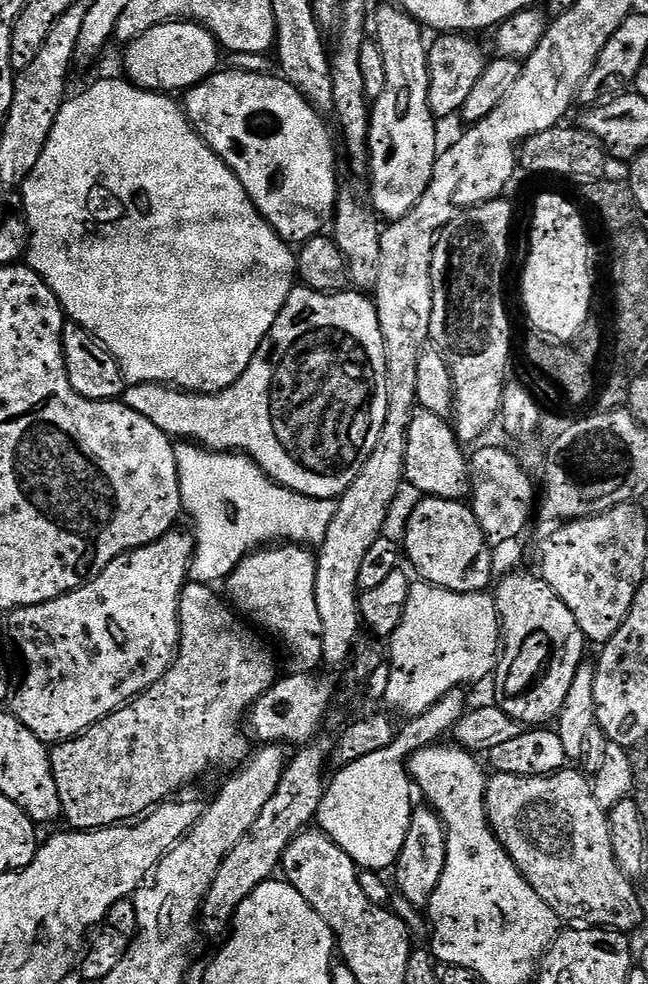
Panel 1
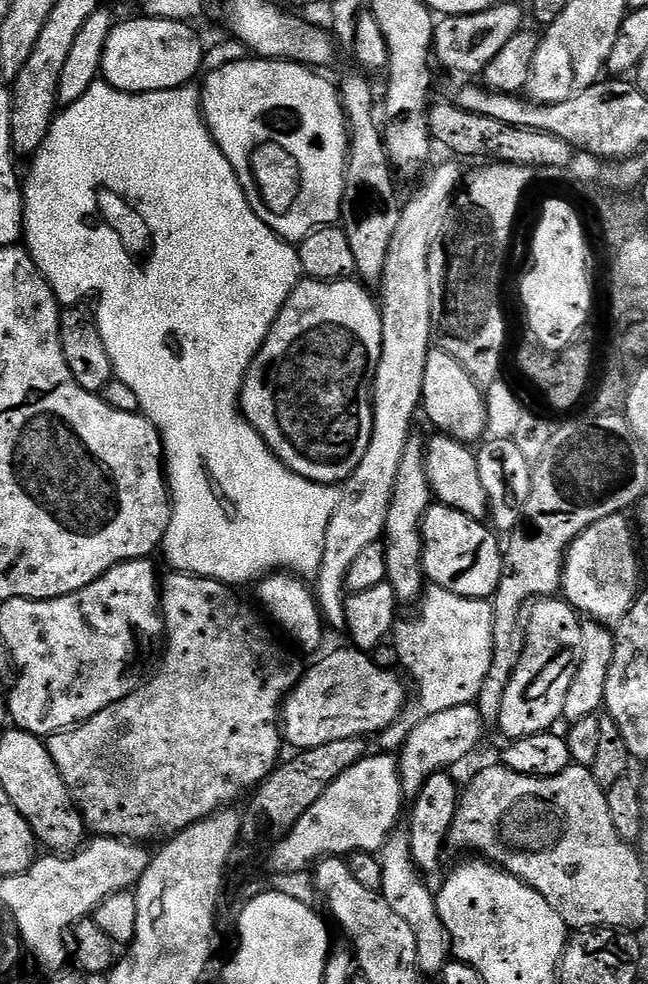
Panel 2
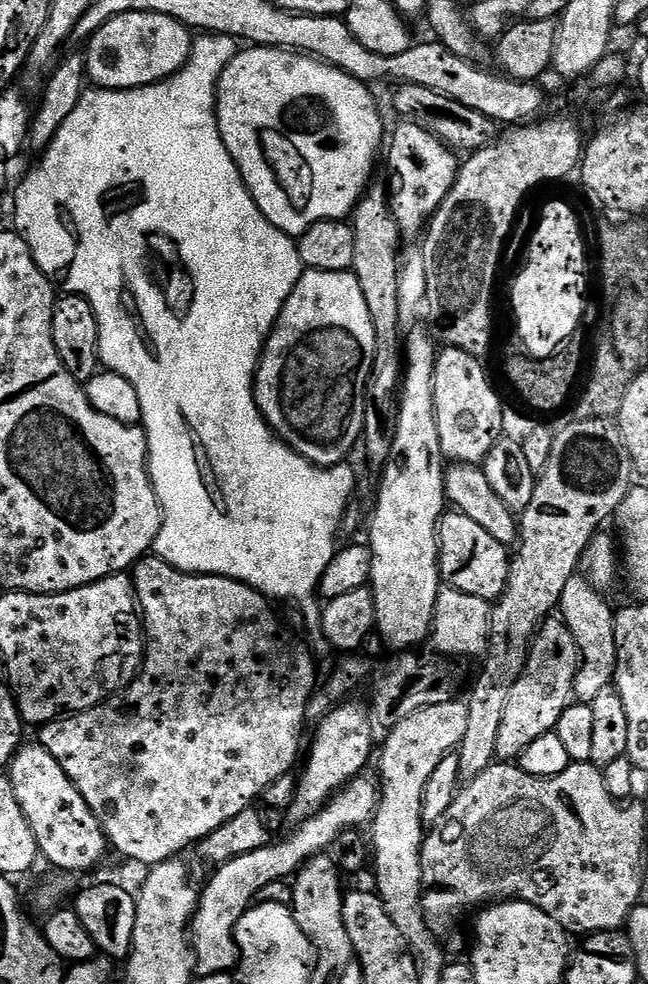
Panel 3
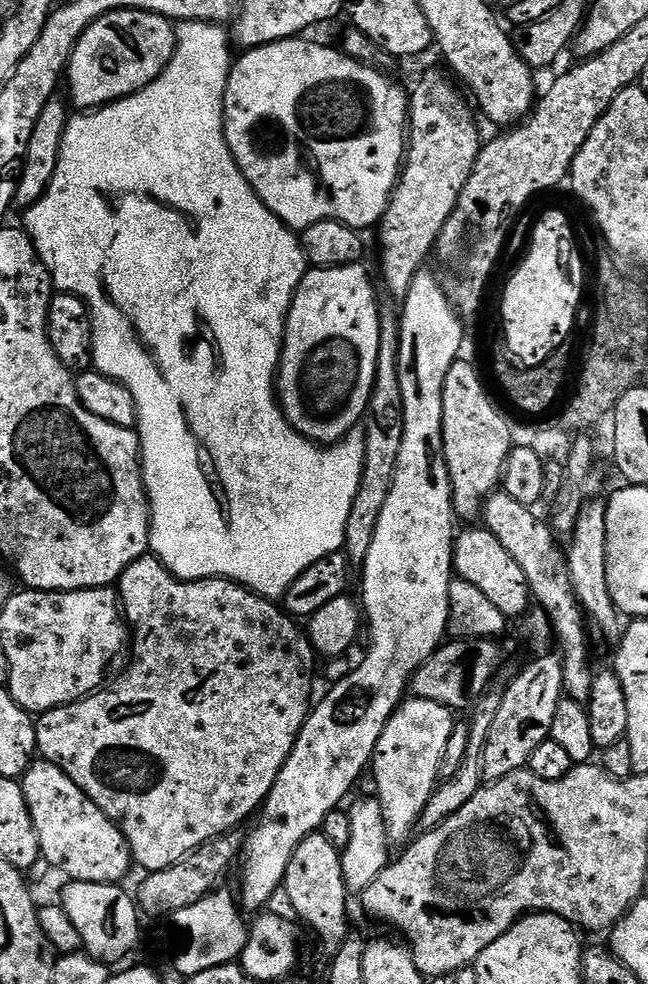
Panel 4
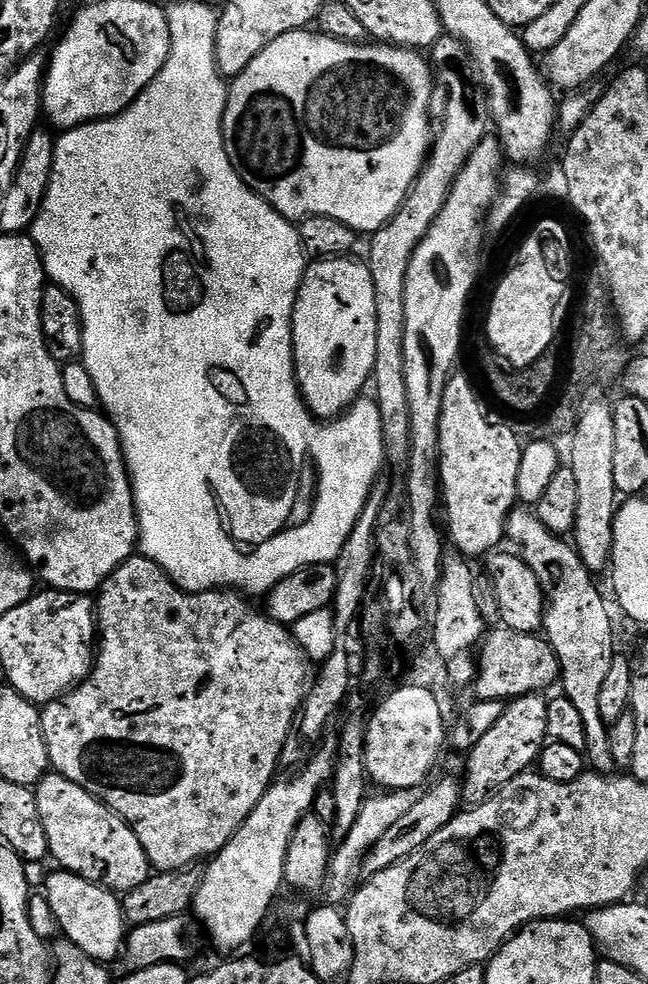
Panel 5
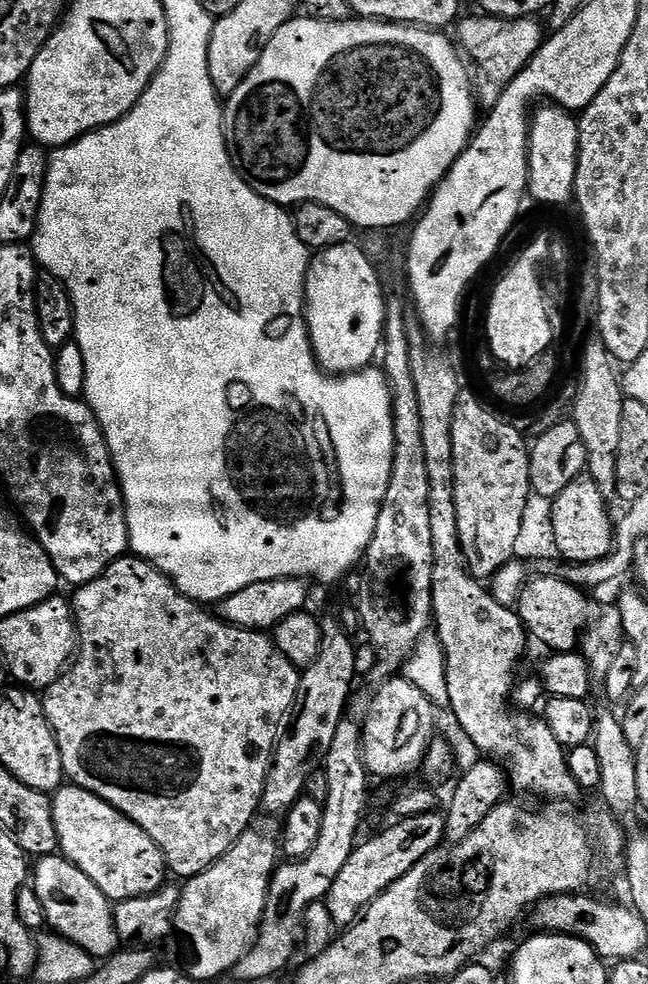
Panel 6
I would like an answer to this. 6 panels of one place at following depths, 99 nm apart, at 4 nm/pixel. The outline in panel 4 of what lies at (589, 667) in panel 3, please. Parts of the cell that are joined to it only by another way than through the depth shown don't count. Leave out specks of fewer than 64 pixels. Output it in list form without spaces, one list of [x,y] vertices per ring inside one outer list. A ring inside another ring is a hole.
[[[603,499],[585,503],[580,510],[580,517],[576,529],[570,534],[572,549],[567,549],[568,569],[572,579],[572,588],[576,597],[580,599],[580,607],[590,621],[593,629],[601,628],[608,632],[616,624],[618,609],[610,598],[610,590],[606,586],[606,518],[604,512],[606,504]]]

